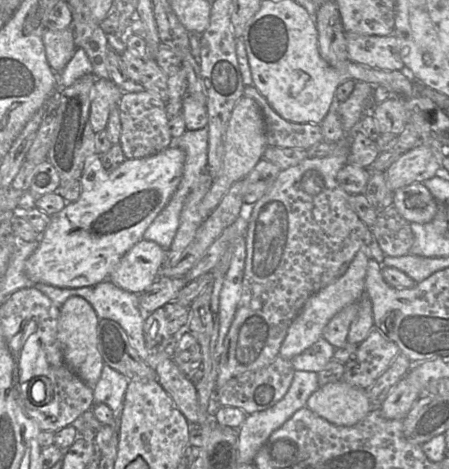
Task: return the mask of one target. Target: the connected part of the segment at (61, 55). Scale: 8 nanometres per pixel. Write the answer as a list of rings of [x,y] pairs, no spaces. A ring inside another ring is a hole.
[[[73,28],[59,31],[46,29],[43,43],[48,64],[55,73],[62,72],[77,49]]]

